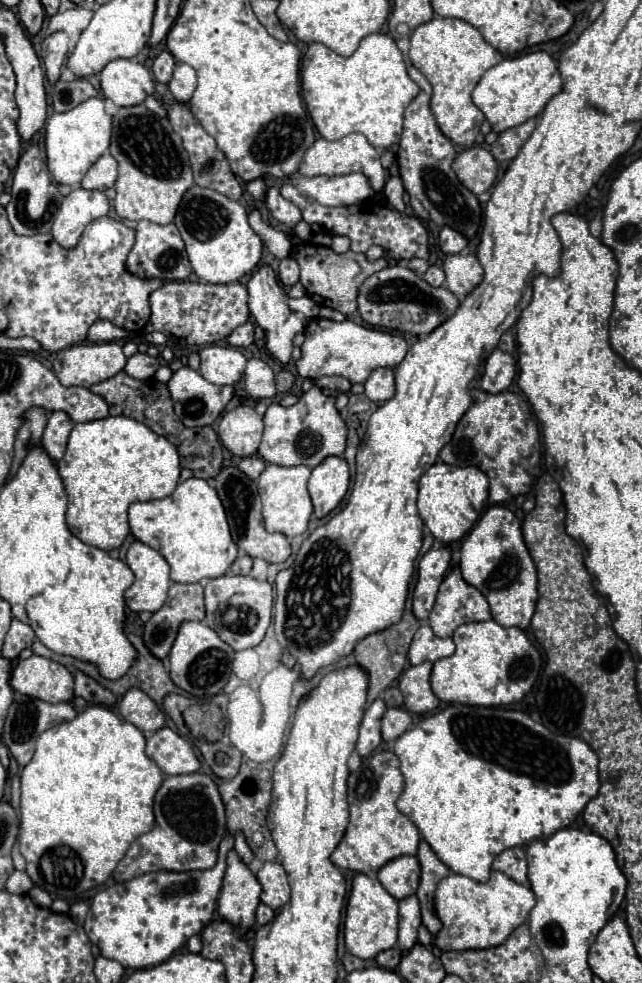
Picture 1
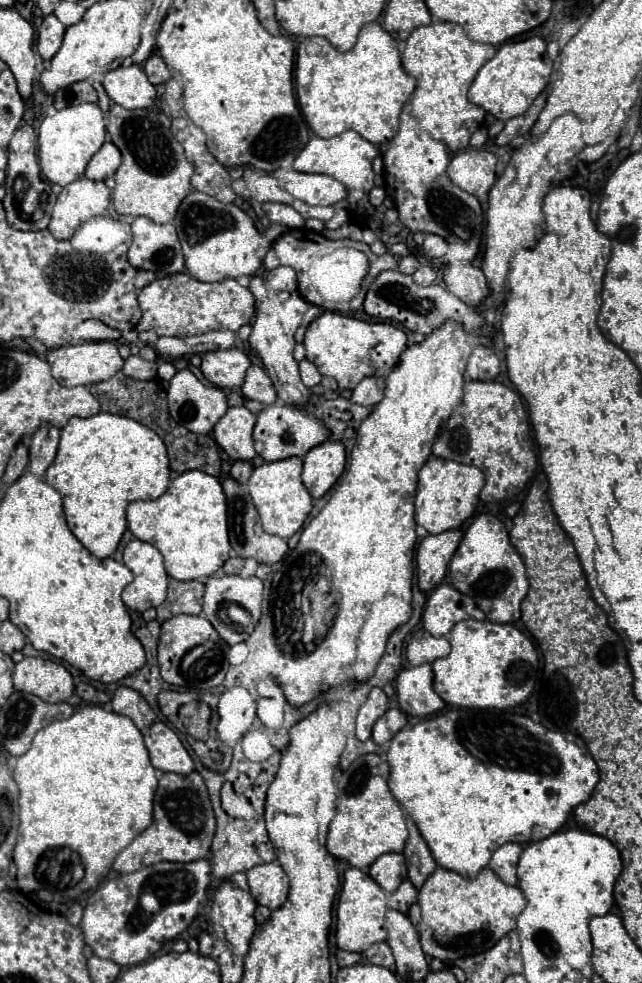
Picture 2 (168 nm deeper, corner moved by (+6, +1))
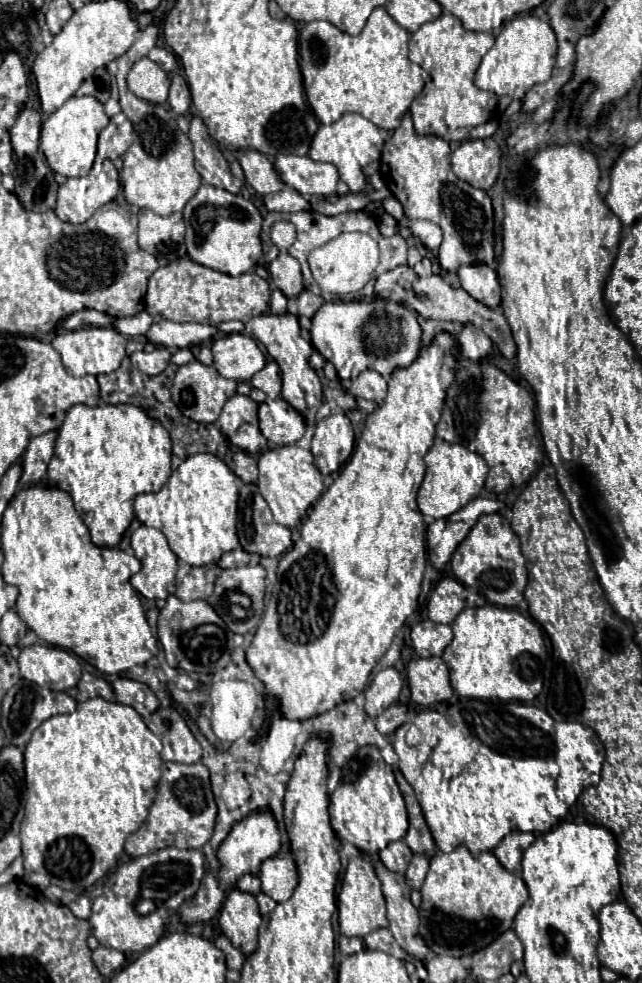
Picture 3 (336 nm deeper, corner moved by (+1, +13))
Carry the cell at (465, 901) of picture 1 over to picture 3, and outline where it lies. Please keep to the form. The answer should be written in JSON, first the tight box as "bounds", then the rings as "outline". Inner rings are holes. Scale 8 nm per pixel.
{"bounds":[417,845,527,957],"outline":[[[465,845],[455,847],[451,853],[437,851],[421,885],[417,935],[435,955],[471,957],[513,927],[513,917],[527,897],[521,875],[501,867],[493,853],[473,855]]]}

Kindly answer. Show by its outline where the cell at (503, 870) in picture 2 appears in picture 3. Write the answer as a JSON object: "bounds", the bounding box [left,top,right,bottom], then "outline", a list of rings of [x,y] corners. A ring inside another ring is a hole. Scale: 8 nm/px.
{"bounds":[493,831,535,871],"outline":[[[513,831],[509,833],[493,851],[493,855],[499,859],[501,867],[507,871],[515,871],[521,863],[523,851],[535,841],[533,833],[523,833],[523,831]]]}

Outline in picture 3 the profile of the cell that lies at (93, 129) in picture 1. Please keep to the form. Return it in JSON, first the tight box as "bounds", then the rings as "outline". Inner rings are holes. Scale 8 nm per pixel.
{"bounds":[39,97,109,177],"outline":[[[69,97],[63,107],[49,115],[41,125],[39,149],[43,151],[47,165],[63,177],[87,175],[97,155],[99,131],[109,123],[103,105],[93,97]]]}

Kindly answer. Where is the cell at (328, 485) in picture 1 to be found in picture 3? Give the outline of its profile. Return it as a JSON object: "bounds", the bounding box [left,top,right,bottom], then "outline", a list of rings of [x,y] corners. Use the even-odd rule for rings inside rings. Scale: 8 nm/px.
{"bounds":[311,413,355,475],"outline":[[[335,413],[317,421],[313,429],[311,453],[323,475],[329,475],[349,459],[355,447],[355,431],[347,415]]]}

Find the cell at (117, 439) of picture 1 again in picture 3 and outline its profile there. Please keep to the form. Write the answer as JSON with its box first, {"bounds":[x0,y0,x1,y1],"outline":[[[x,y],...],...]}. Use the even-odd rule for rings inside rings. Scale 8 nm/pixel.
{"bounds":[47,405,172,547],"outline":[[[75,405],[69,409],[61,429],[57,431],[55,455],[49,461],[47,485],[71,495],[75,511],[89,527],[91,541],[99,547],[119,545],[125,529],[133,519],[133,499],[141,493],[157,493],[169,479],[172,468],[172,441],[159,421],[147,417],[131,405]]]}

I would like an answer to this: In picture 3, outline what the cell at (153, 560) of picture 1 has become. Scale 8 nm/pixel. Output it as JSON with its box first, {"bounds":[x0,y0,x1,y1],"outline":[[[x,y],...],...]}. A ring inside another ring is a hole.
{"bounds":[131,525,177,599],"outline":[[[141,525],[131,535],[131,547],[141,561],[141,571],[131,577],[131,585],[145,599],[167,599],[175,593],[177,555],[169,549],[159,529]]]}

